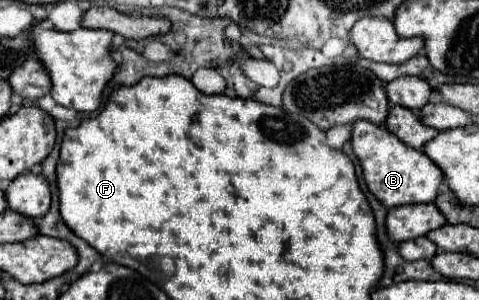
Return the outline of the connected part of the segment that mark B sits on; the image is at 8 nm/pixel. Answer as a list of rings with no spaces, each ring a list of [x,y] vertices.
[[[357,120],[353,124],[351,144],[353,152],[361,162],[369,190],[387,208],[415,202],[433,202],[437,198],[439,186],[443,182],[443,170],[435,162],[431,162],[425,152],[419,152],[399,142],[399,138],[395,138],[389,130],[385,130],[385,126],[375,126],[373,122],[367,120]]]

